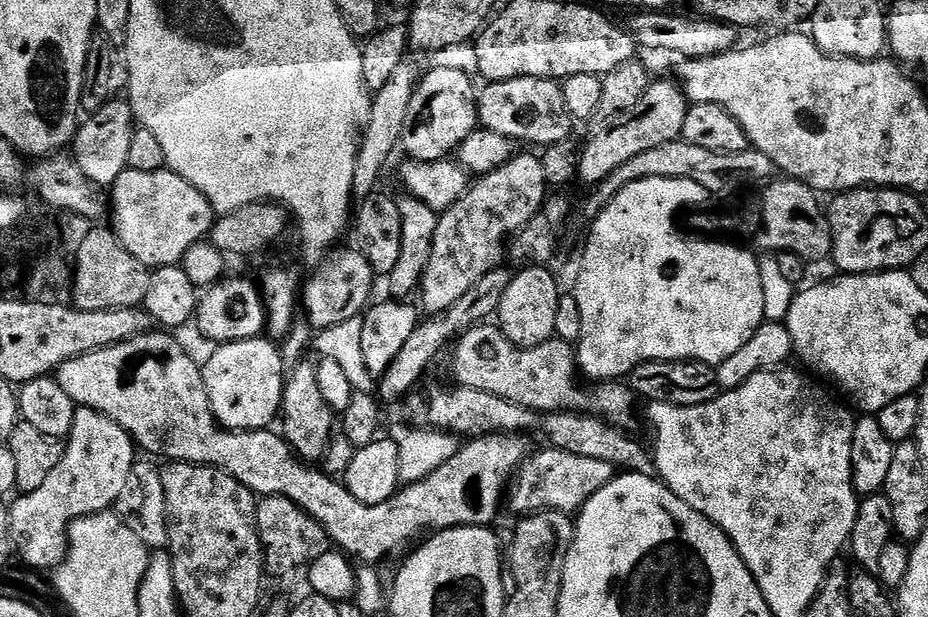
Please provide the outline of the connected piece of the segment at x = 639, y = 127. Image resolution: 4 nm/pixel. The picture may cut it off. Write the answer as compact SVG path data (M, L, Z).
M658 79L650 83L640 102L630 106L624 113L610 117L599 125L601 127L589 138L580 152L579 183L595 186L601 184L618 166L626 166L630 158L662 146L662 142L681 139L682 122L686 122L689 99L684 95L679 83Z

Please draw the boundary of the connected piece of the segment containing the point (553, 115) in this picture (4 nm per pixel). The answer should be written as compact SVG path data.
M514 78L497 84L489 83L488 89L478 96L478 120L481 125L494 134L506 134L506 138L514 138L517 142L524 140L528 144L562 144L574 127L570 110L566 110L566 98L562 98L560 84L554 80L542 78Z

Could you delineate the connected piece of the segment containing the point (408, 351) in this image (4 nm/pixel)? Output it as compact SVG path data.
M501 266L491 271L490 274L483 275L470 290L462 294L462 298L458 298L458 302L454 306L450 306L445 312L419 321L398 356L390 363L384 376L379 377L378 396L385 405L387 405L386 403L396 404L400 399L401 403L415 389L412 387L427 374L428 367L435 362L436 355L444 347L447 349L453 341L463 336L469 329L491 319L499 311L502 297L506 294L506 289L510 286L516 273L513 267L512 269L508 267Z

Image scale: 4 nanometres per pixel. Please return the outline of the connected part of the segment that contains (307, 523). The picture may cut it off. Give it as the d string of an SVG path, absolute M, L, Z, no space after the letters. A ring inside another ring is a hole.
M263 497L256 505L256 525L260 535L260 547L264 554L263 565L269 573L288 576L291 572L307 569L308 565L330 551L326 530L306 510L302 510L290 498Z

